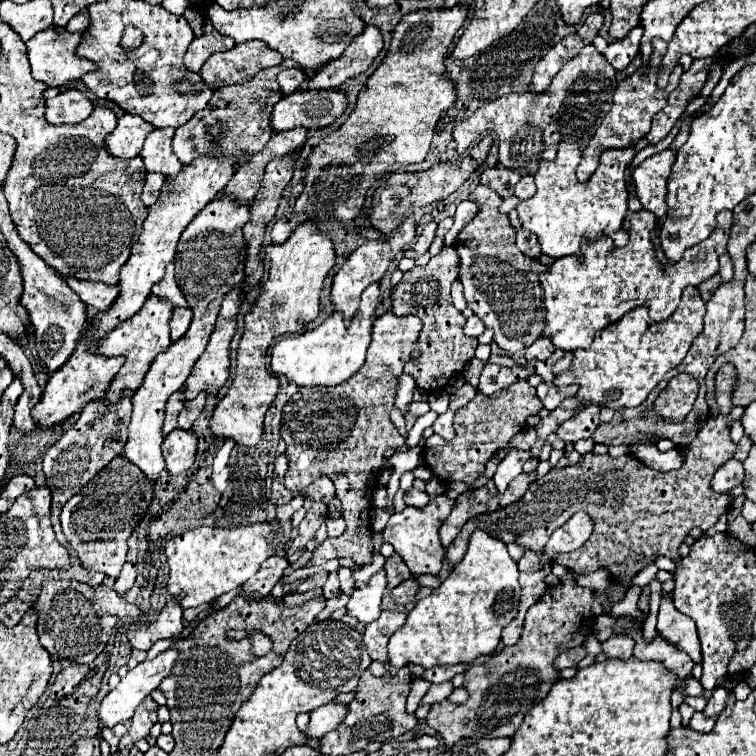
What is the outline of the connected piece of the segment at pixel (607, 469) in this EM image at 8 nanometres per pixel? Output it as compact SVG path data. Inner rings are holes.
M724 363L716 373L718 415L706 421L690 445L680 447L684 457L680 469L662 473L650 469L632 455L612 459L608 453L586 453L576 465L550 469L544 477L532 481L526 495L512 505L470 519L446 549L450 567L464 557L474 527L480 527L506 543L518 543L522 547L540 551L552 531L564 525L578 511L584 511L594 519L594 531L582 549L572 553L572 565L568 567L572 567L576 573L590 573L598 567L604 567L612 573L614 581L630 587L630 577L644 565L652 563L658 555L680 559L678 547L682 545L684 537L694 527L700 527L702 531L710 529L720 515L728 513L734 501L730 493L716 493L710 489L714 471L732 459L736 451L736 443L730 439L728 423L734 385L736 367L732 363Z

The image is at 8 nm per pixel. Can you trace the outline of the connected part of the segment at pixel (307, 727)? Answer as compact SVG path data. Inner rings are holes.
M328 703L318 709L312 709L308 713L300 713L296 723L298 729L312 739L320 739L324 733L334 731L346 717L346 705L342 703Z

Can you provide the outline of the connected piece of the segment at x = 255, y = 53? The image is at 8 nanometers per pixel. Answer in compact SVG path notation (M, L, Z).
M264 41L238 43L234 49L224 53L214 53L206 59L200 75L208 85L232 85L252 79L258 71L266 67L276 67L284 59L282 55L268 47Z

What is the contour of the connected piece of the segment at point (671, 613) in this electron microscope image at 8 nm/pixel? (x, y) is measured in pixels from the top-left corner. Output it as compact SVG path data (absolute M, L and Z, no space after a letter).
M662 593L662 597L660 597L658 631L662 631L660 635L664 639L672 641L676 647L686 651L694 663L700 663L702 655L700 655L700 641L698 641L698 633L696 633L696 623L688 615L680 613L674 607L670 593Z

